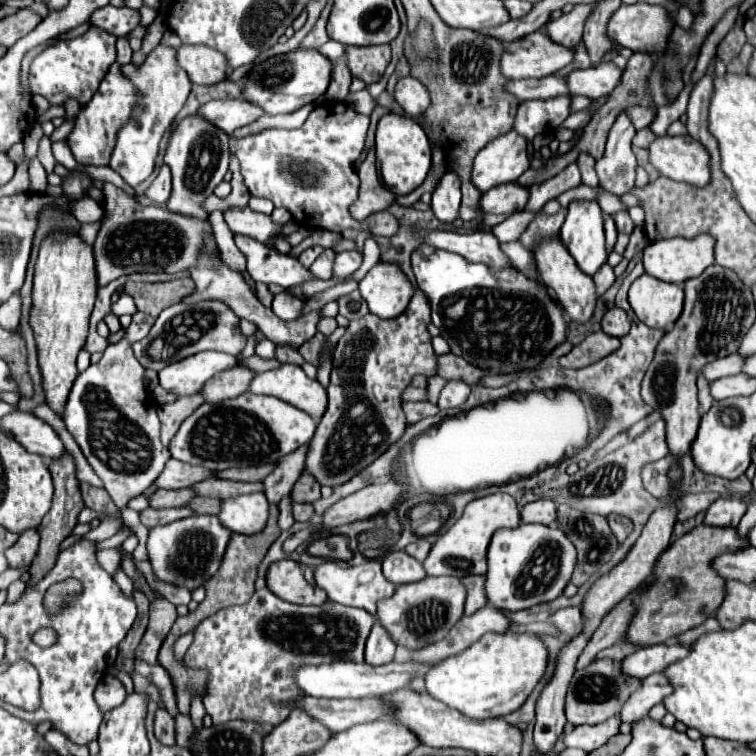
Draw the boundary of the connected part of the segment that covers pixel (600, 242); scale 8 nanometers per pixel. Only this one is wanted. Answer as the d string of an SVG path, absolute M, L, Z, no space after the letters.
M573 200L559 234L585 274L593 276L607 262L603 212L595 200Z

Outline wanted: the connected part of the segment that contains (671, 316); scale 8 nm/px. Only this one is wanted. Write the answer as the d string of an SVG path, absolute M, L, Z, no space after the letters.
M643 274L629 288L629 304L643 324L669 330L683 310L683 286Z

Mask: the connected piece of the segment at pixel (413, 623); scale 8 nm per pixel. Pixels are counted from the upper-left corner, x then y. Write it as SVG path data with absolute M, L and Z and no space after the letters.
M427 576L413 584L401 584L393 596L377 602L377 620L395 644L419 650L429 642L439 642L461 620L465 602L465 586L455 576Z

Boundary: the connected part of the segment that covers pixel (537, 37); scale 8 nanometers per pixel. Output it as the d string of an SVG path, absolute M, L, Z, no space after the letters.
M539 30L505 44L501 72L511 80L543 78L571 64L573 58L575 48L565 48Z

